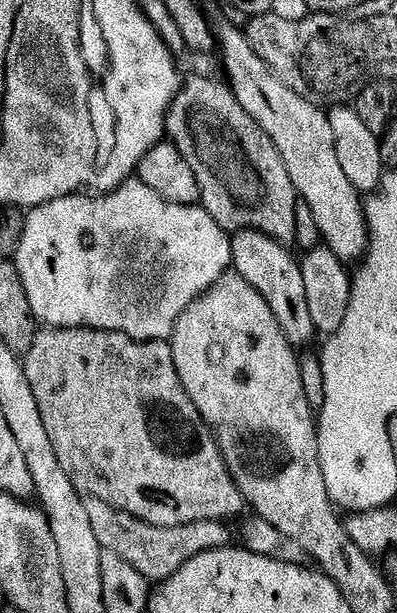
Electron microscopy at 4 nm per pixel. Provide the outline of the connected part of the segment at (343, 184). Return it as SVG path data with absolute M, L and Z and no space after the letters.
M229 23L223 24L221 28L218 26L215 31L215 43L219 51L221 47L221 63L225 66L224 78L228 87L235 93L239 105L243 105L243 109L247 109L249 116L263 129L263 133L271 137L273 147L279 153L283 165L287 167L287 173L295 185L300 202L306 203L315 216L315 225L319 225L321 230L321 243L329 247L331 253L335 253L335 257L346 265L352 264L352 259L364 260L365 252L369 249L365 203L359 192L351 185L351 181L347 181L346 175L343 174L343 165L339 165L328 114L317 104L295 93L295 89L291 89L279 76L270 71L269 66L259 57L259 53L255 53L248 34L242 28L240 31Z

